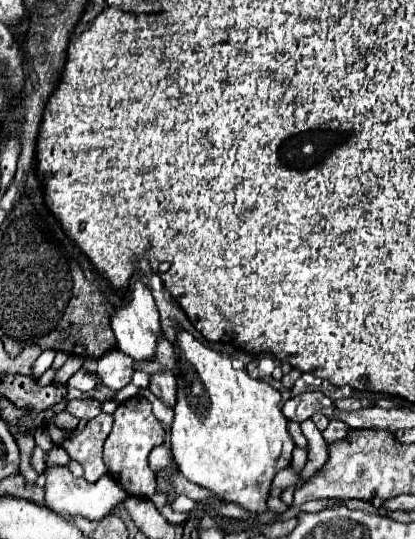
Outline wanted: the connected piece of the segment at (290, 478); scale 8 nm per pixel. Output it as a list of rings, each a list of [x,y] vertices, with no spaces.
[[[286,467],[284,471],[278,471],[278,473],[276,473],[276,477],[274,477],[274,481],[272,481],[272,489],[280,487],[282,491],[286,491],[288,487],[296,485],[296,479],[298,479],[298,473],[294,473],[292,467]]]

